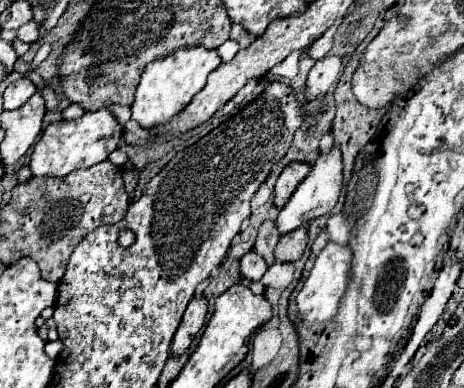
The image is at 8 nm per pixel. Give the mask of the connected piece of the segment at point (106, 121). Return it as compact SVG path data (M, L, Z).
M101 108L97 112L85 112L77 120L61 120L49 124L33 148L29 168L33 176L67 176L73 170L95 166L107 160L107 156L117 148L121 134L123 128L117 124L107 108Z

